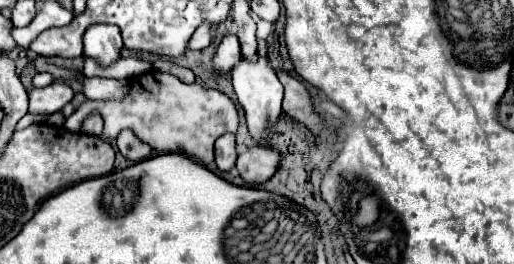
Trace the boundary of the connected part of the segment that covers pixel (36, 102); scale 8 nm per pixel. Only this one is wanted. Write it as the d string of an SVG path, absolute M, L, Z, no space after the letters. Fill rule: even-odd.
M53 81L43 89L33 89L29 93L29 113L31 115L51 115L61 111L73 99L73 91L65 81Z

